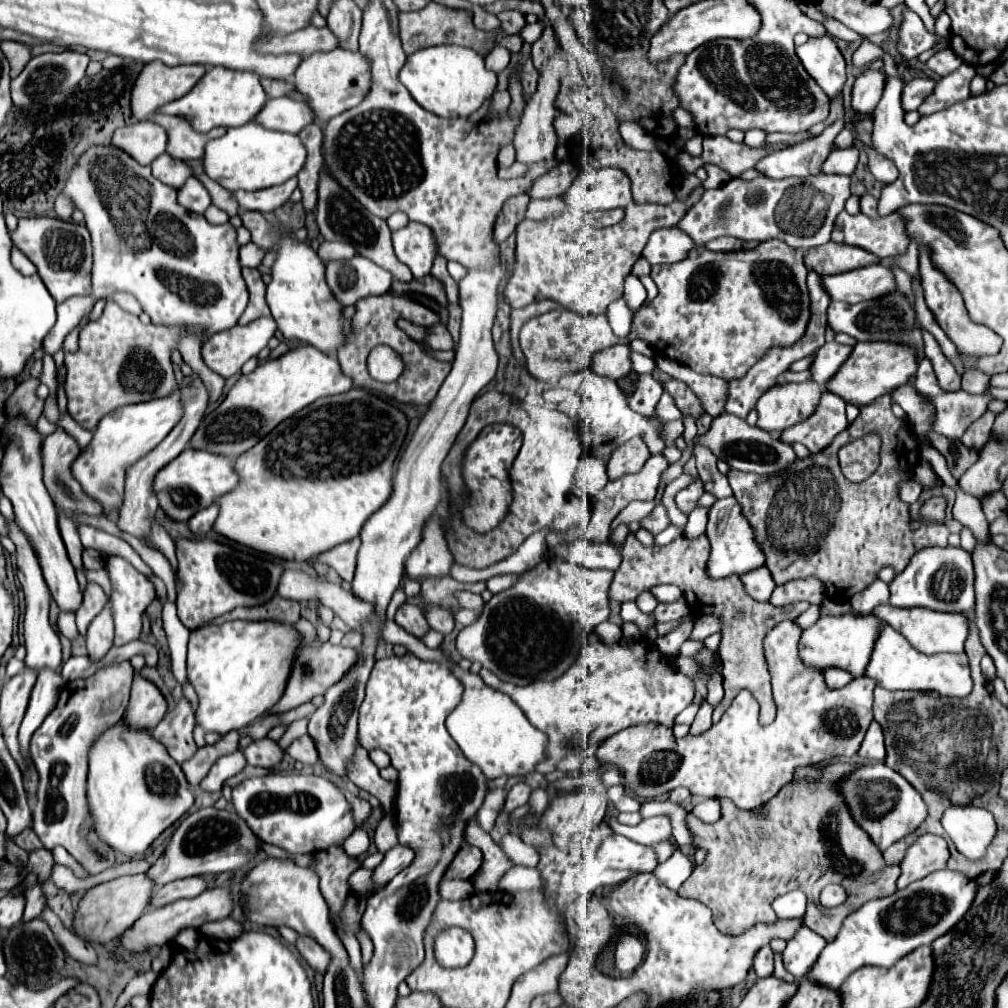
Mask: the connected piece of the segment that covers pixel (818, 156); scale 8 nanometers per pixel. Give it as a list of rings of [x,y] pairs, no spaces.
[[[838,119],[836,123],[832,123],[830,127],[826,127],[822,131],[822,135],[818,135],[812,143],[798,143],[794,147],[786,147],[782,151],[774,151],[766,157],[762,157],[754,169],[760,171],[764,177],[770,179],[784,179],[784,177],[792,177],[792,175],[816,175],[820,173],[820,167],[824,163],[824,159],[830,155],[830,145],[834,141],[834,137],[842,131],[844,127],[844,119]]]

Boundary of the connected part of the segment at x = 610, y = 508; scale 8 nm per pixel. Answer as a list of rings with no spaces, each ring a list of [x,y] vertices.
[[[652,455],[650,461],[644,465],[644,469],[640,473],[634,475],[624,475],[620,479],[614,479],[608,483],[608,487],[598,495],[598,503],[594,505],[592,511],[592,519],[588,521],[588,525],[584,525],[584,537],[588,541],[594,543],[604,543],[610,537],[610,523],[614,521],[614,517],[630,503],[630,501],[652,501],[656,497],[656,489],[658,489],[658,481],[660,481],[660,473],[668,467],[668,461],[662,455]]]

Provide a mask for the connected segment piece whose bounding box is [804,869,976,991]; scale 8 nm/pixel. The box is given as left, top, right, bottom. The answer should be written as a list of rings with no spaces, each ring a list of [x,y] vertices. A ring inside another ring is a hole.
[[[940,869],[888,897],[866,901],[844,919],[842,931],[824,947],[814,967],[810,967],[804,977],[820,987],[836,991],[852,971],[864,965],[892,967],[902,955],[908,955],[920,945],[930,945],[938,935],[950,931],[950,927],[954,927],[954,923],[958,923],[970,909],[974,895],[976,883],[972,879],[958,871]]]

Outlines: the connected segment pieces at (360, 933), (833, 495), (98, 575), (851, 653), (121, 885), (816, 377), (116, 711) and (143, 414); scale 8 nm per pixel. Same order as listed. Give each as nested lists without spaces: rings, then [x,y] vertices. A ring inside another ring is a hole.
[[[358,929],[356,931],[356,939],[360,941],[360,949],[362,955],[363,965],[369,963],[370,957],[372,957],[374,952],[374,945],[372,945],[372,939],[366,935],[366,931],[364,929]]]
[[[890,393],[878,397],[870,407],[860,409],[856,421],[848,425],[848,429],[844,429],[830,447],[816,453],[814,459],[796,459],[796,463],[778,477],[754,479],[754,475],[738,469],[728,471],[734,497],[764,547],[766,563],[776,583],[816,575],[826,585],[830,599],[848,601],[854,593],[866,589],[878,577],[876,573],[882,567],[892,567],[898,573],[908,567],[910,557],[916,551],[948,545],[950,531],[946,525],[921,524],[920,528],[910,529],[908,503],[900,501],[898,483],[906,481],[914,467],[914,447],[918,463],[920,443],[908,423],[894,417],[890,407]],[[870,431],[876,431],[882,437],[884,451],[880,455],[880,465],[868,479],[852,483],[840,471],[838,449]],[[776,507],[778,521],[772,521]]]
[[[104,567],[104,569],[98,569],[98,571],[86,571],[86,579],[98,583],[98,585],[104,589],[106,597],[110,597],[112,581],[110,581],[110,575],[108,575],[108,569],[106,569],[106,567]]]
[[[842,615],[842,617],[822,617],[812,627],[804,629],[800,635],[798,651],[800,659],[806,667],[814,669],[828,669],[838,667],[848,671],[852,677],[864,675],[866,663],[870,659],[870,651],[874,647],[874,639],[878,637],[878,631],[884,623],[880,619],[874,619],[872,615]]]
[[[144,873],[140,875],[124,875],[118,879],[112,879],[108,883],[100,883],[92,889],[88,889],[80,903],[78,911],[74,915],[74,931],[78,937],[84,937],[92,943],[108,943],[112,939],[118,939],[128,927],[134,925],[134,921],[146,911],[150,905],[150,895],[154,891],[154,883],[146,879]]]
[[[836,341],[826,343],[824,347],[820,347],[814,353],[814,359],[812,359],[812,365],[810,365],[810,377],[812,377],[812,381],[818,383],[818,385],[828,383],[832,379],[832,375],[836,373],[836,369],[840,367],[840,363],[844,363],[848,359],[850,349],[852,347],[840,345]]]
[[[114,663],[84,681],[66,683],[54,711],[50,711],[30,741],[30,755],[38,771],[32,831],[38,835],[44,849],[62,845],[90,875],[112,867],[116,863],[116,853],[110,845],[100,841],[92,827],[86,799],[88,747],[92,747],[102,729],[124,715],[130,699],[132,675],[134,669],[130,663]]]
[[[178,389],[176,393],[162,399],[118,407],[110,415],[104,415],[100,419],[98,427],[94,429],[92,441],[74,459],[72,475],[80,483],[82,491],[102,505],[104,515],[110,515],[122,507],[124,479],[130,463],[136,463],[148,451],[152,451],[170,433],[170,429],[174,427],[174,423],[178,423],[180,417],[182,417],[182,405]]]

